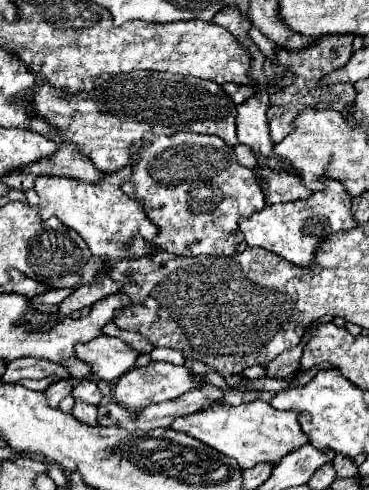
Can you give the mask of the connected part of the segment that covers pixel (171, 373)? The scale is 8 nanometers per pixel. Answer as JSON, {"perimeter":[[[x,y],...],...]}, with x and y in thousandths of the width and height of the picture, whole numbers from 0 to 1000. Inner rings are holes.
{"perimeter":[[[407,739],[390,751],[358,751],[347,755],[347,763],[331,763],[309,788],[309,812],[320,816],[320,824],[331,824],[347,837],[385,837],[407,824],[472,816],[488,804],[542,788],[553,788],[553,780],[542,771],[526,771],[515,755],[499,747],[472,747],[455,739]]]}

